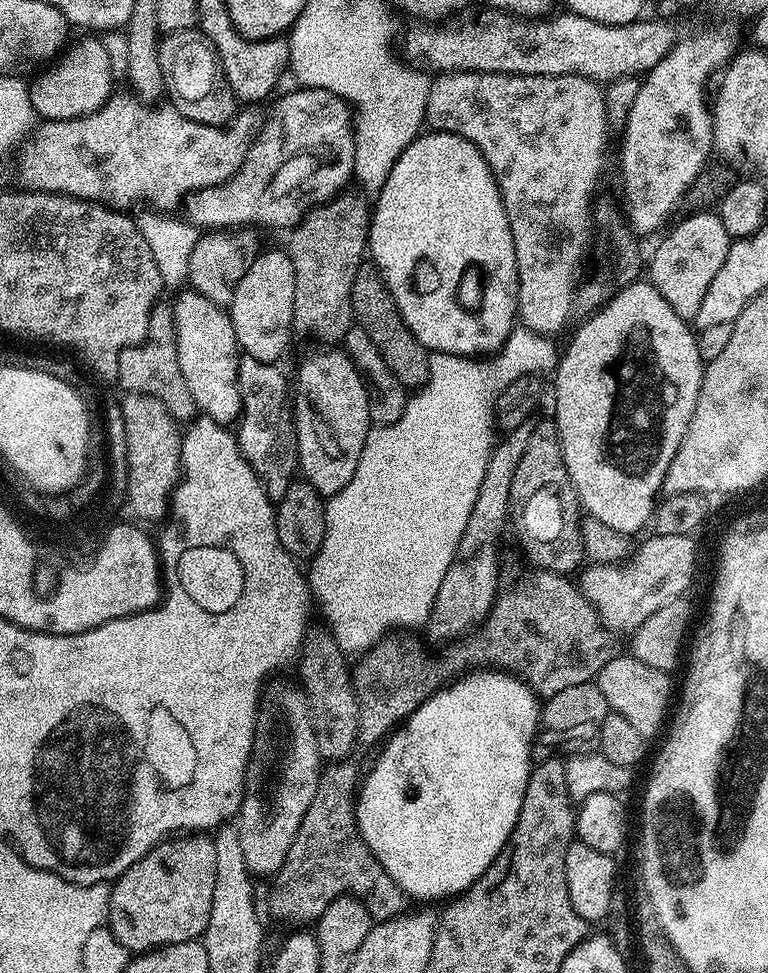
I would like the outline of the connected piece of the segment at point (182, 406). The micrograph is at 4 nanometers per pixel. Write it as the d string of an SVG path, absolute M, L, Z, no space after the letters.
M158 302L150 314L150 330L141 344L122 350L118 358L118 374L115 379L129 393L145 392L147 396L158 398L166 410L178 422L188 422L197 415L198 409L182 378L182 366L178 366L178 346L176 345L176 319L172 313L172 304Z

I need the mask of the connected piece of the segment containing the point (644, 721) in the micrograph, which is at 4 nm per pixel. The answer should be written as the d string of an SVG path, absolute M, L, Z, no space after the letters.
M617 654L602 666L596 675L595 683L602 690L602 698L606 698L609 709L626 718L638 734L652 738L665 727L664 715L668 712L668 679L669 673L654 670L654 666L646 666L646 662L638 662L631 654Z

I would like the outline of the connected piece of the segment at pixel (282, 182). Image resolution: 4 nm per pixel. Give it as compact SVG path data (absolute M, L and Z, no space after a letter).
M300 86L295 90L297 92L286 93L271 111L276 115L276 124L284 124L284 136L292 136L292 144L300 144L300 148L308 148L308 144L312 144L312 148L320 148L320 144L324 144L324 152L318 152L318 160L310 158L306 152L304 156L286 160L286 166L274 172L274 178L266 178L262 162L252 166L248 152L240 169L225 184L203 188L187 197L182 212L189 224L201 230L256 226L252 224L291 230L313 208L333 200L349 187L350 181L342 178L340 164L332 164L332 148L336 148L336 156L340 156L340 148L344 148L344 152L356 149L353 109L342 98L321 88Z

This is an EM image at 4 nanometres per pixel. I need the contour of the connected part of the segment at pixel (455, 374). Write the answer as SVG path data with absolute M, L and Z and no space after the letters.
M523 326L513 327L508 335L504 347L491 358L469 358L455 356L445 352L429 352L428 354L428 380L419 390L413 391L406 402L406 410L402 410L402 418L393 424L382 424L368 429L366 446L362 446L362 458L358 462L358 470L354 470L354 478L338 490L338 494L327 497L324 506L326 518L326 534L322 538L322 546L318 554L312 557L310 567L307 569L306 579L312 590L312 599L322 611L328 615L327 627L330 629L336 644L342 650L348 648L360 648L367 650L373 648L385 639L395 628L416 628L427 625L428 615L434 606L434 598L438 598L438 586L442 586L442 578L446 578L446 570L450 570L450 562L454 562L458 546L462 542L462 534L466 530L466 522L470 522L470 514L474 506L474 498L478 498L478 486L482 486L482 478L486 474L486 462L488 454L494 447L492 432L494 433L494 409L496 398L502 389L510 382L514 382L523 376L531 376L539 373L539 368L555 365L558 360L558 348L556 352L555 339L538 334L534 330Z

